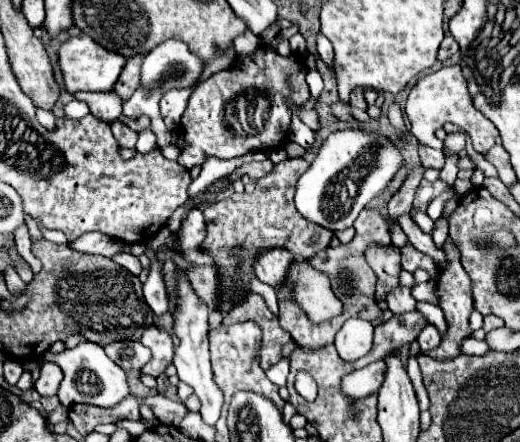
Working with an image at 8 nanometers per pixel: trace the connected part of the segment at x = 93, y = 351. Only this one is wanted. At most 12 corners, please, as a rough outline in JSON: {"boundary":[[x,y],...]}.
{"boundary":[[96,343],[52,357],[64,373],[64,407],[112,407],[128,397],[126,373]]}

